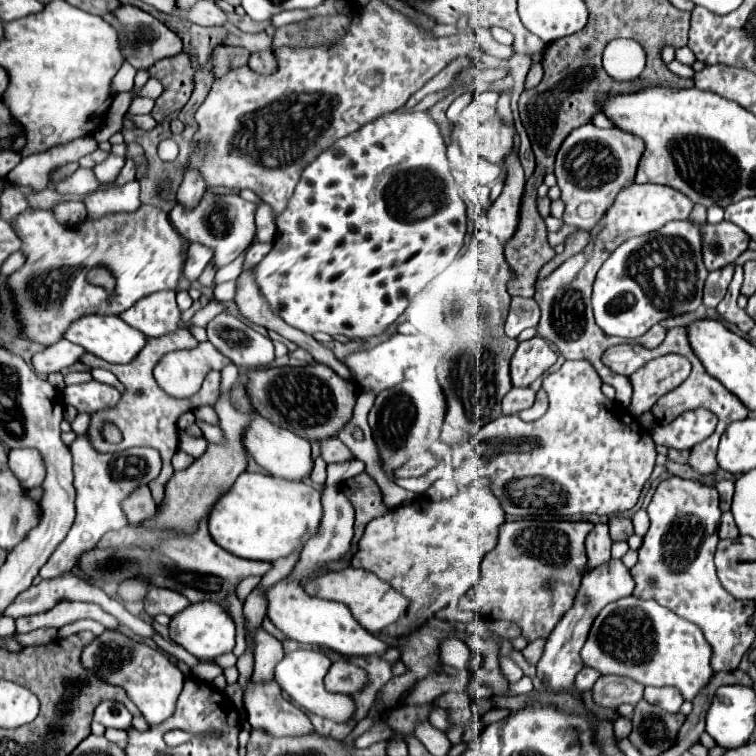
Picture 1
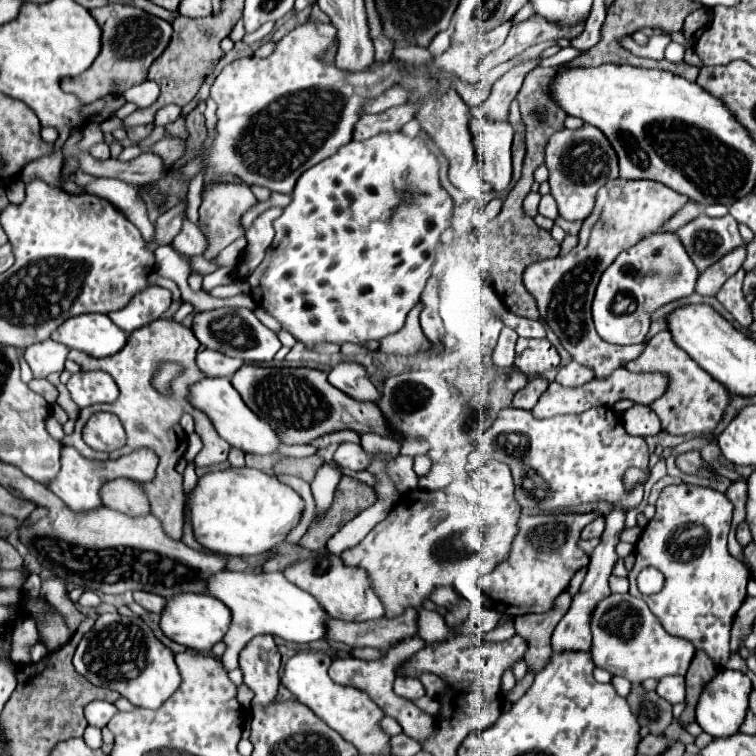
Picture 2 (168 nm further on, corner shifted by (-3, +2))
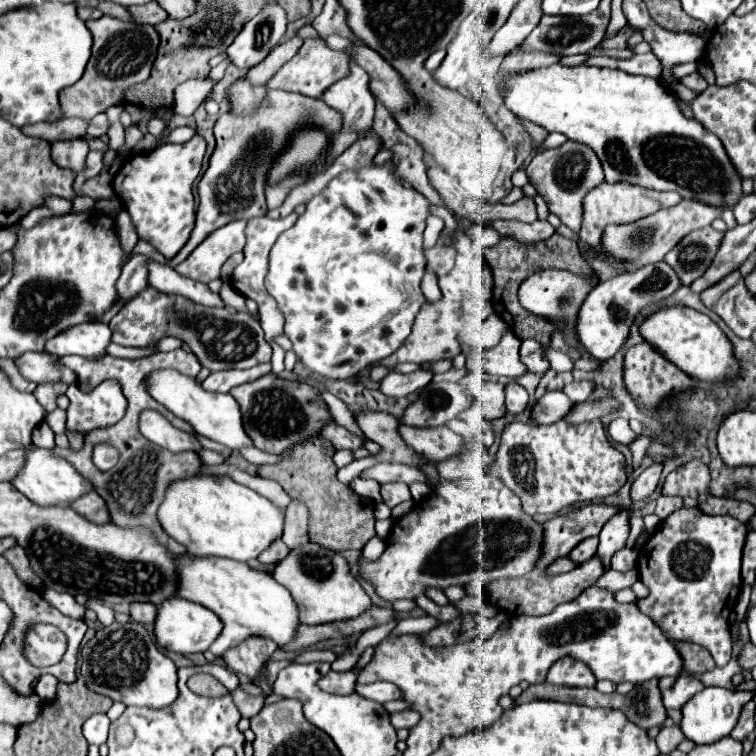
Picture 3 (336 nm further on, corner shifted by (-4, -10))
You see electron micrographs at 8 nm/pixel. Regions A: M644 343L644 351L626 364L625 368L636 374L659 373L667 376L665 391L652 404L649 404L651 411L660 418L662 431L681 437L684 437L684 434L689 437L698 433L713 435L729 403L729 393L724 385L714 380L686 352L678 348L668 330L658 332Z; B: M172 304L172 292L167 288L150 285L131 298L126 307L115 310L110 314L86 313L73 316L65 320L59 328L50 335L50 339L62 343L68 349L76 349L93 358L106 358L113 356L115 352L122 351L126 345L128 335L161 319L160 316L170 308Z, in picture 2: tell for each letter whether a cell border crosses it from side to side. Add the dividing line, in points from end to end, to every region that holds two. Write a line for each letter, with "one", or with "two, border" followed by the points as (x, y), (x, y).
A: one
B: two, border (106, 315), (117, 325), (127, 335)

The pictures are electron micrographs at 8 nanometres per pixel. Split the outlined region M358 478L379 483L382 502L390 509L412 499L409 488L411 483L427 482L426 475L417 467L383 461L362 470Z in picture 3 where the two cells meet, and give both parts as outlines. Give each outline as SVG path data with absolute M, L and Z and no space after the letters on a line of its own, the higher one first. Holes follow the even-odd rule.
M383 461L374 464L370 468L366 468L366 470L362 470L358 478L362 480L374 480L380 485L390 482L404 482L407 485L417 481L427 482L426 475L421 473L417 467Z
M404 482L382 484L380 489L382 502L390 509L412 499L409 485L404 484Z

